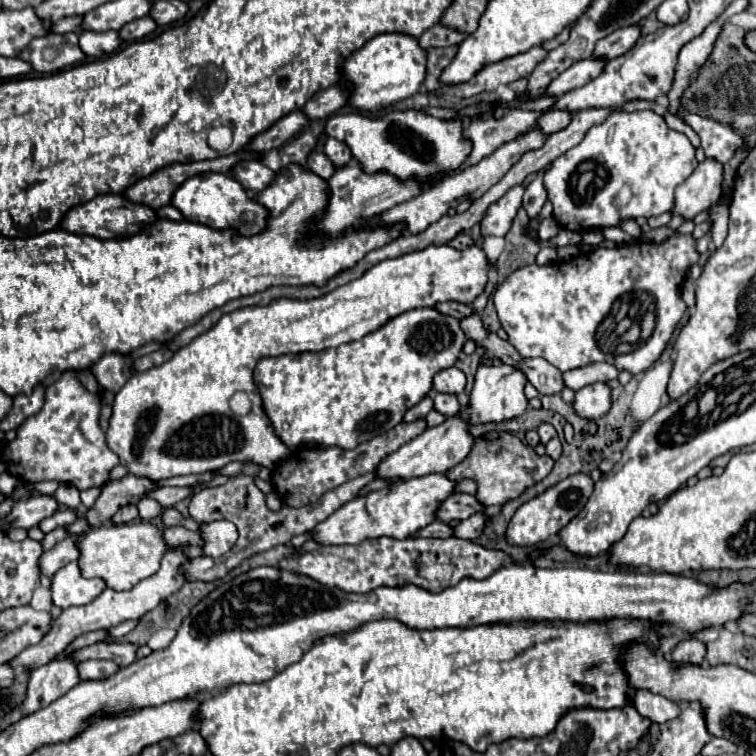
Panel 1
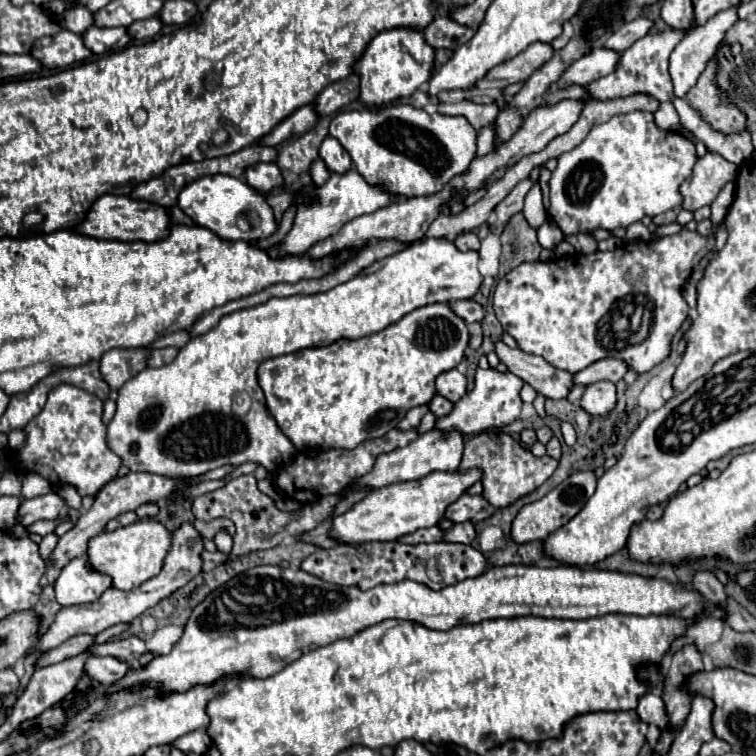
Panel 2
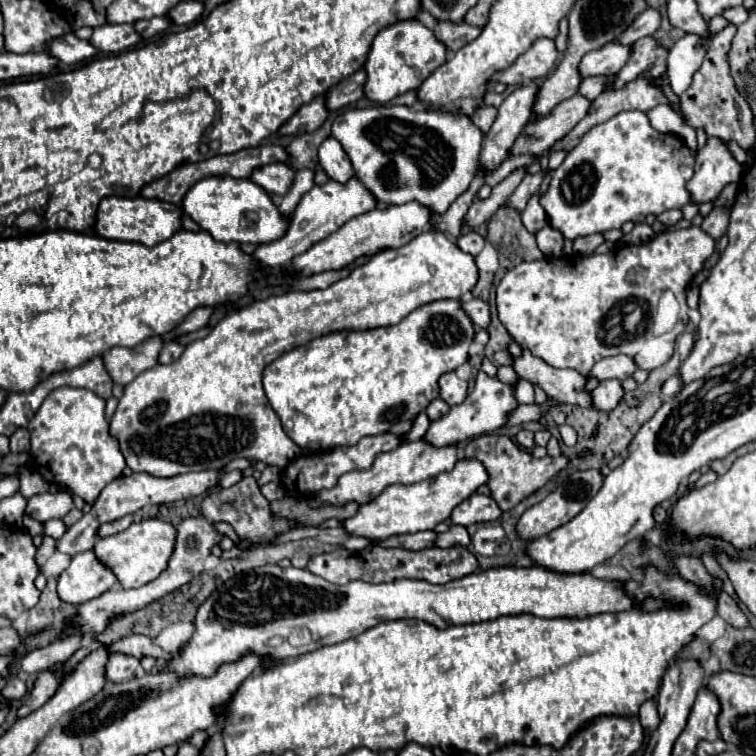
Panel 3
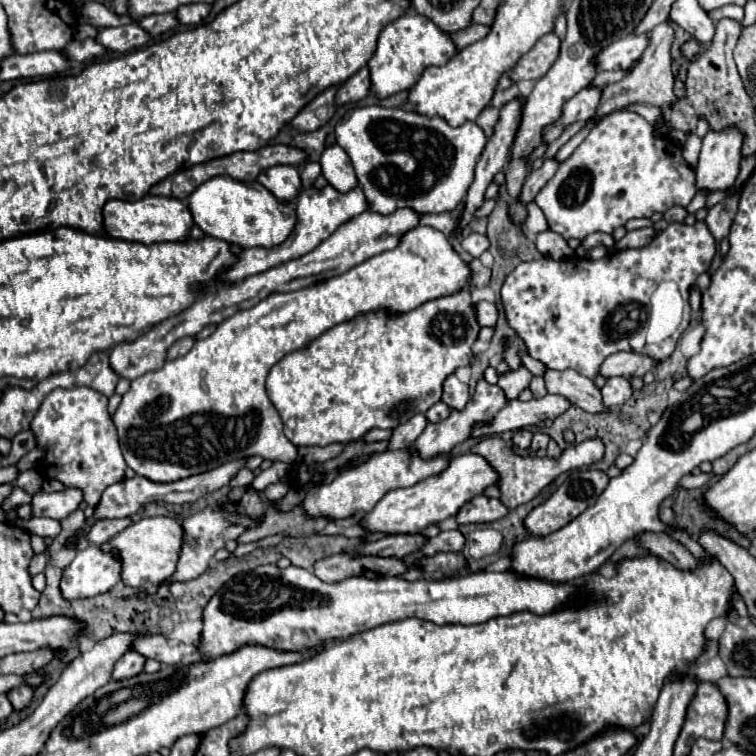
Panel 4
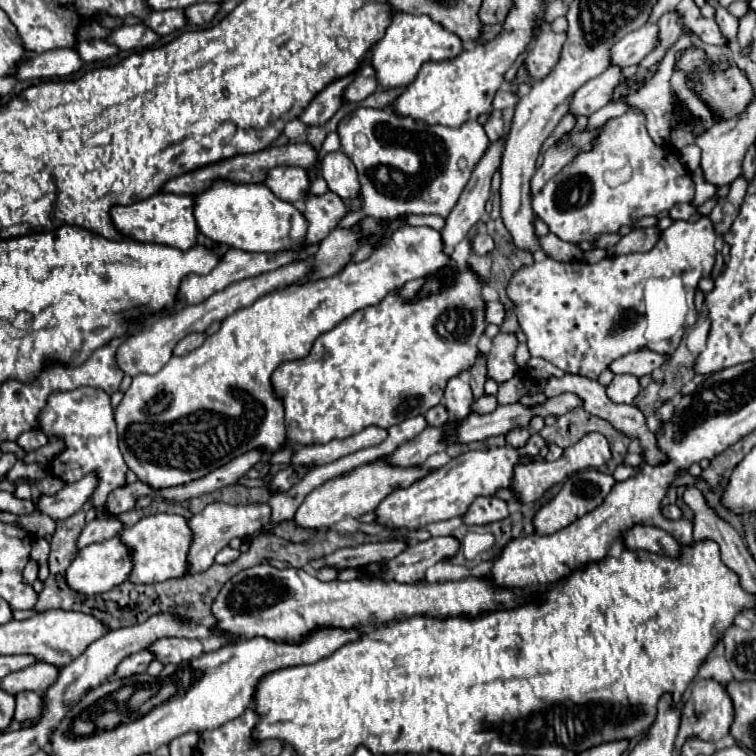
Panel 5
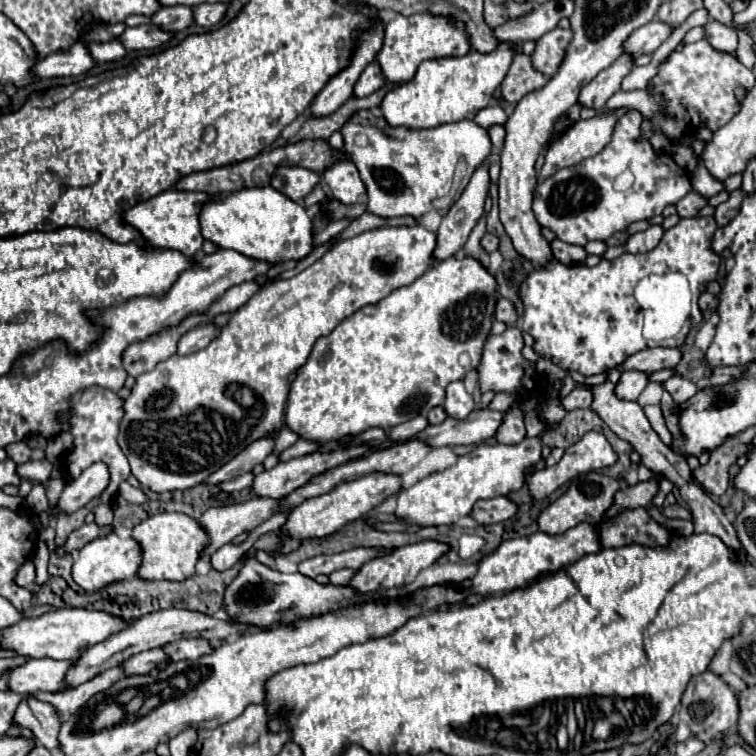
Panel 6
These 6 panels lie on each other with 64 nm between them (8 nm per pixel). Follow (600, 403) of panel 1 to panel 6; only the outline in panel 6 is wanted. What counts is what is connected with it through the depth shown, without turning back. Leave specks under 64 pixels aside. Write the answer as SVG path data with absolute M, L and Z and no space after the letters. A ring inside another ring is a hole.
M626 370L620 376L620 382L616 384L616 394L624 400L636 400L642 390L648 386L648 372L640 372L640 370Z

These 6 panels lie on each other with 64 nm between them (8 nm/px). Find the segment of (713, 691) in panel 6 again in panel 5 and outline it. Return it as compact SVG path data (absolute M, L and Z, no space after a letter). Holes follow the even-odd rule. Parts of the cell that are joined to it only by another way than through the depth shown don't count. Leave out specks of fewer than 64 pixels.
M702 678L692 682L690 692L684 696L684 706L682 706L682 716L680 716L680 732L676 736L676 750L684 744L686 738L700 738L700 740L720 740L730 732L730 726L734 722L734 704L728 694L728 690L712 680L712 678Z

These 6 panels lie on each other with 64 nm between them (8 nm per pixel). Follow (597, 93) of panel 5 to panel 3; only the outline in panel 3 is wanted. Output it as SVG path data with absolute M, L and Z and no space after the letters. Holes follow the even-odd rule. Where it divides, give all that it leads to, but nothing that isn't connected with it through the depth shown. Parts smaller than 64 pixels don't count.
M576 94L564 102L560 102L560 106L556 106L556 114L552 114L552 118L542 118L540 122L532 122L532 118L528 120L524 132L520 134L520 138L516 140L516 146L512 148L514 154L542 154L546 148L554 146L560 138L564 138L590 110L592 102L582 96ZM524 134L532 134L532 142L524 142Z

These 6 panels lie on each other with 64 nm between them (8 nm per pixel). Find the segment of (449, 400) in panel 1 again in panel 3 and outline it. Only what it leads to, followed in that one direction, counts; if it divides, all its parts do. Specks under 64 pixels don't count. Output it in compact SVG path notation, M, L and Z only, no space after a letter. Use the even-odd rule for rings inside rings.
M436 398L436 400L426 408L426 414L428 414L430 420L438 420L438 418L442 418L448 410L450 410L450 406L448 406L442 398Z

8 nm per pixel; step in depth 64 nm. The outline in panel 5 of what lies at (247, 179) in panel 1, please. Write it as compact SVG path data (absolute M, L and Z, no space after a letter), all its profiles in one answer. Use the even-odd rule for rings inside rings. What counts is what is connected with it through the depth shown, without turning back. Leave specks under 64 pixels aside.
M282 166L276 170L268 172L266 186L278 196L284 198L286 202L296 202L302 200L310 188L310 174L304 168L292 168L292 166Z

